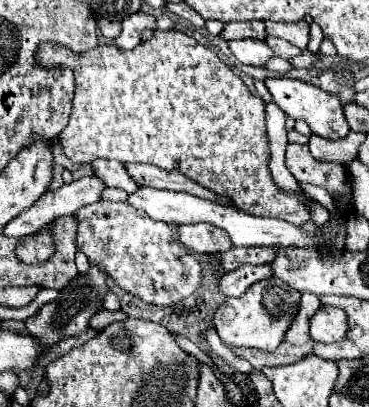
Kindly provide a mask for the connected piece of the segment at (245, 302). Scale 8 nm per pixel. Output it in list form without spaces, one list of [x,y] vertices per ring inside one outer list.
[[[278,278],[260,280],[252,284],[242,296],[226,298],[220,304],[214,316],[214,328],[226,346],[246,346],[264,352],[274,352],[278,344],[284,340],[284,332],[292,324],[294,316],[298,314],[298,304],[300,304],[298,290],[290,288]]]

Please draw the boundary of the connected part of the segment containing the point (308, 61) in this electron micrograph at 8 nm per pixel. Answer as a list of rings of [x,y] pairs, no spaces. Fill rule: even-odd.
[[[302,50],[298,56],[290,58],[290,64],[292,64],[294,68],[310,68],[314,62],[316,62],[316,54],[312,54],[312,52],[308,52],[308,50]]]

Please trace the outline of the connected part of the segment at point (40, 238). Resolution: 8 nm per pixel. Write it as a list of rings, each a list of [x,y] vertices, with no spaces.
[[[52,224],[42,226],[36,234],[24,236],[22,242],[16,246],[16,258],[24,264],[36,266],[46,262],[54,254],[54,240],[52,240]]]

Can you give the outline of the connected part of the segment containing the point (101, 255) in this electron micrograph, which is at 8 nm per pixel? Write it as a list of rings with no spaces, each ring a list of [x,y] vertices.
[[[98,200],[76,210],[76,248],[86,254],[90,266],[100,266],[116,286],[146,304],[176,306],[202,282],[200,260],[174,240],[172,226],[152,220],[128,202]]]

